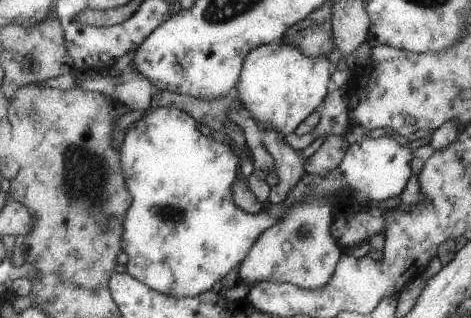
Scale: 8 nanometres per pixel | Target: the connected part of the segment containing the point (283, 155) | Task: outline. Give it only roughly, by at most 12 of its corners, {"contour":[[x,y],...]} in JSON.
{"contour":[[263,129],[277,183],[267,201],[279,205],[303,177],[305,158],[281,133]]}

